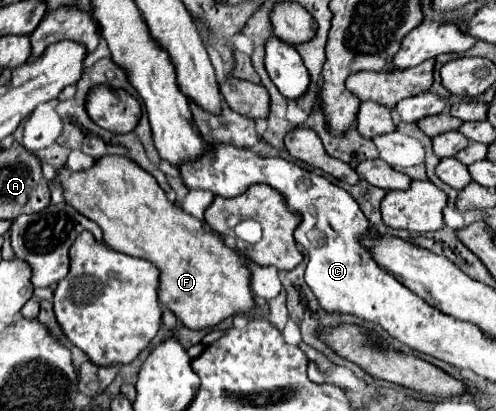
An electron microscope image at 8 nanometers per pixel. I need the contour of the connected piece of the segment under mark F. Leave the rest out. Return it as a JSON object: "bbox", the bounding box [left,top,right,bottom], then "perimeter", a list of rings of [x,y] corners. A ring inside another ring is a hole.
{"bbox":[54,157,254,329],"perimeter":[[[100,157],[90,169],[72,171],[62,167],[56,171],[54,181],[64,191],[64,201],[72,205],[80,215],[98,223],[104,233],[104,243],[114,251],[120,251],[130,257],[140,257],[150,261],[160,271],[158,301],[168,307],[188,329],[206,329],[222,323],[226,317],[236,313],[248,313],[254,307],[254,297],[250,291],[250,269],[240,261],[240,255],[226,247],[224,241],[212,233],[204,231],[202,223],[184,213],[176,203],[170,203],[166,193],[160,189],[156,179],[138,167],[128,157]]]}

